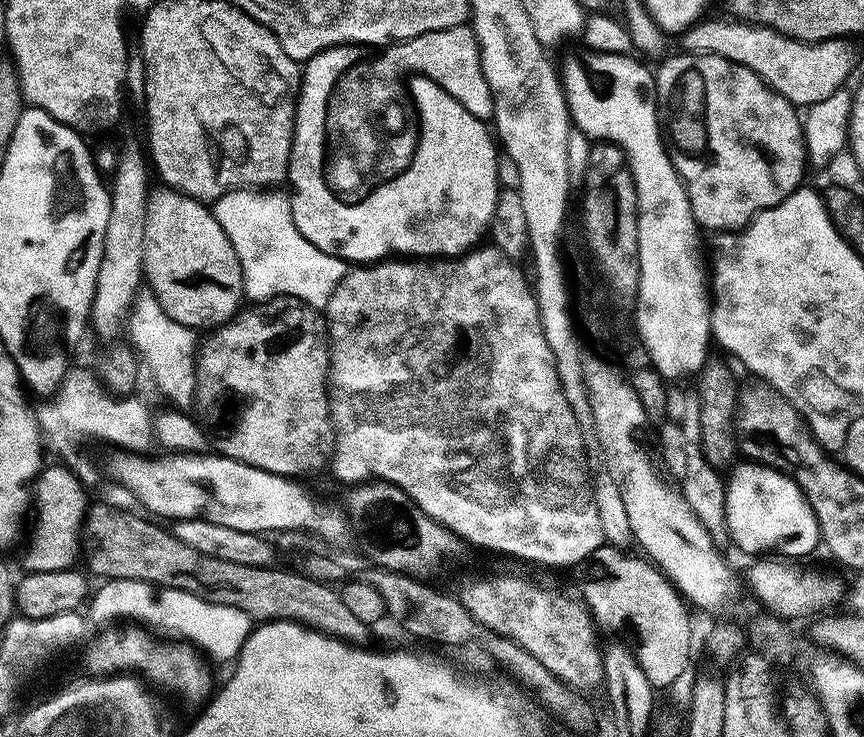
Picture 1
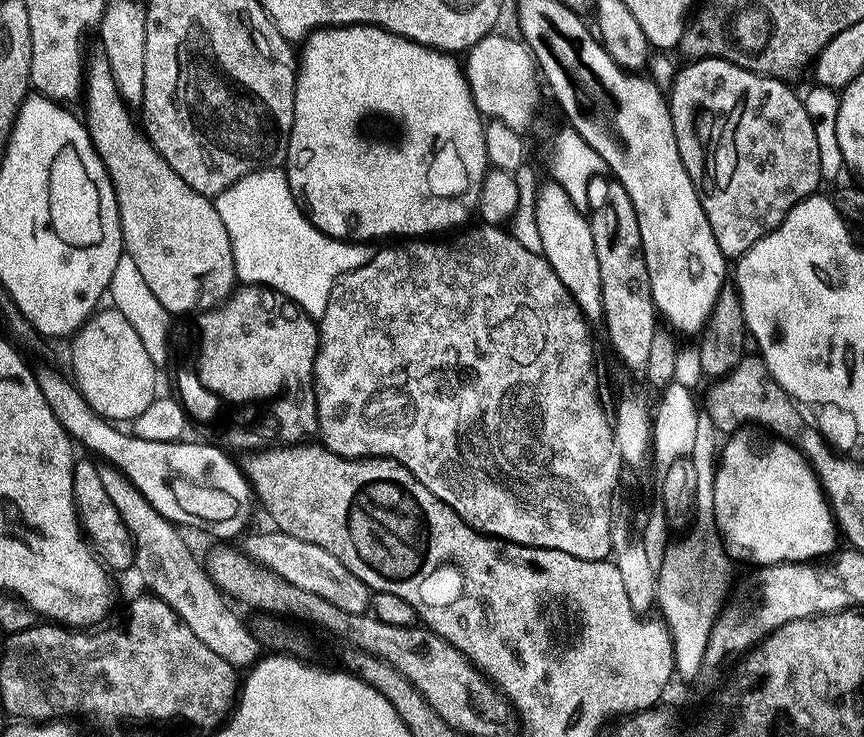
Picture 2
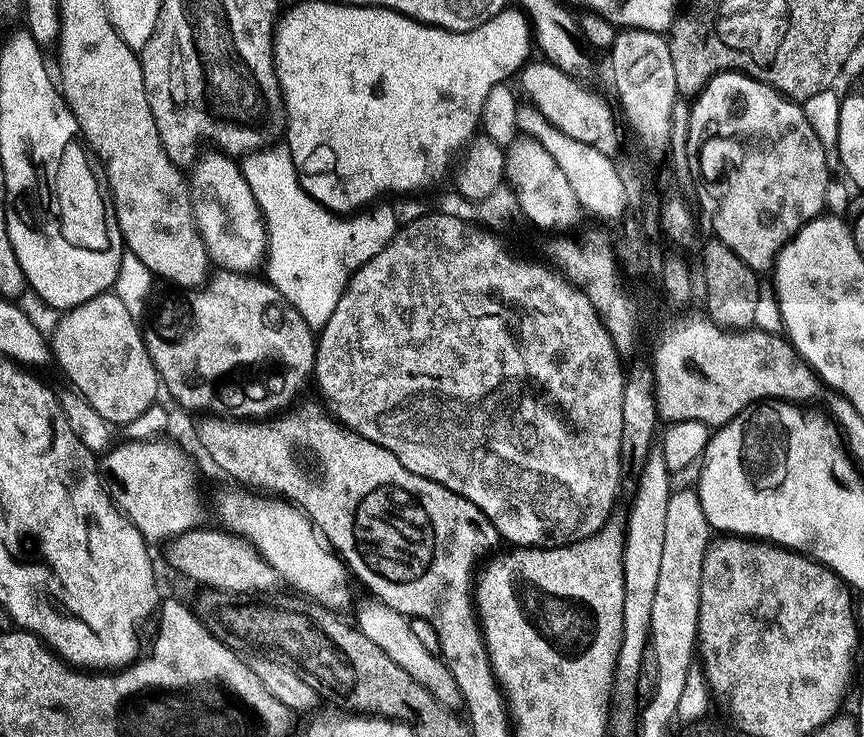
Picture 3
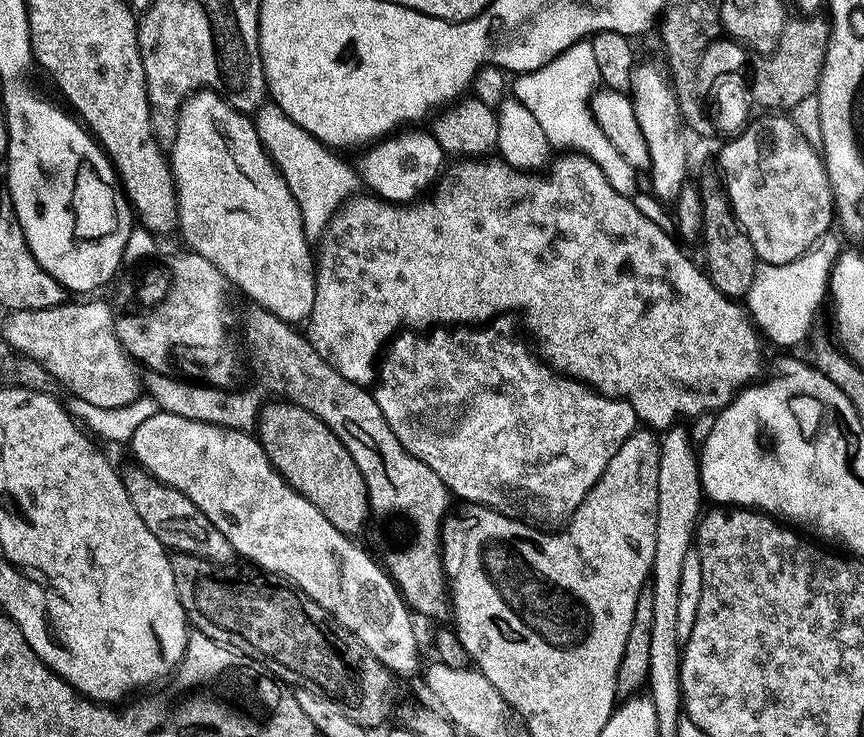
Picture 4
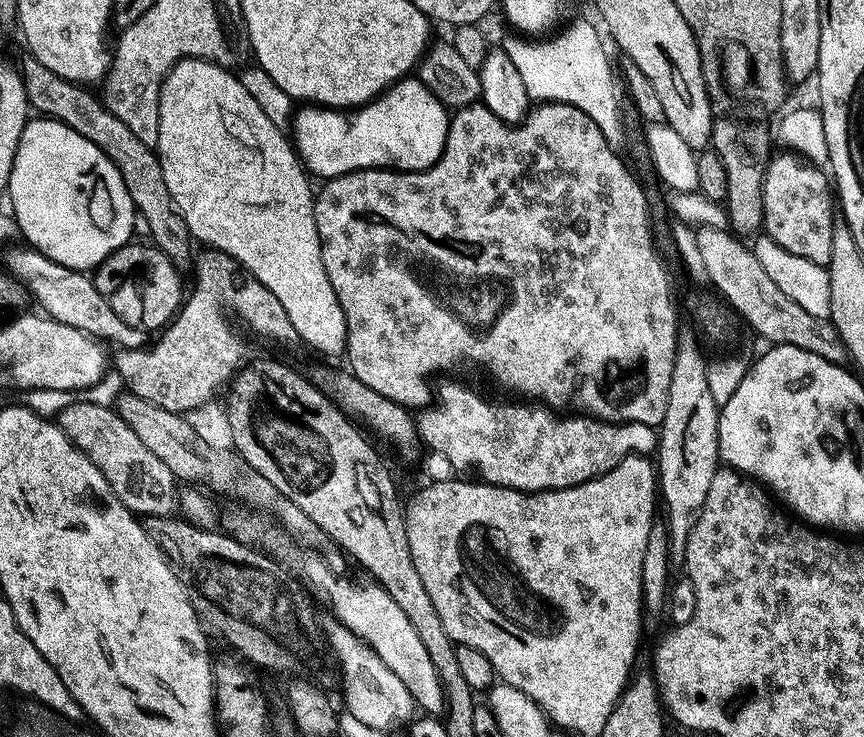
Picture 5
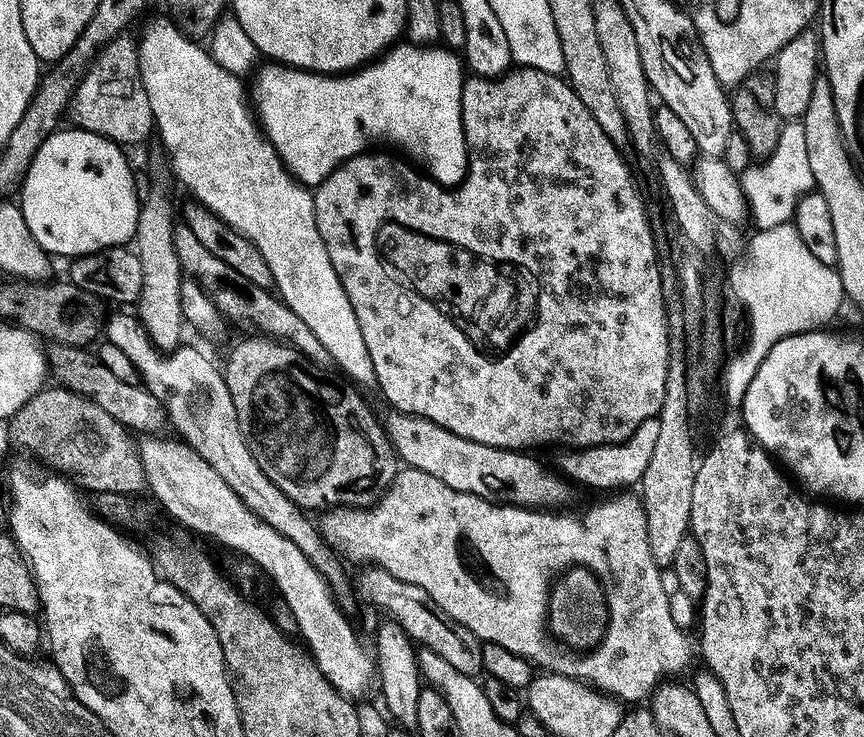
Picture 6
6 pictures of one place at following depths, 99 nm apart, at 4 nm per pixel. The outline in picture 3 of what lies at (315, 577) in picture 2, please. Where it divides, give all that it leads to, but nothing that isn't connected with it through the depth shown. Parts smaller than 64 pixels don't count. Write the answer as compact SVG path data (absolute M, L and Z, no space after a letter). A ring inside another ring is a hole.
M368 598L368 601L360 608L356 626L364 637L369 638L370 642L389 655L419 685L430 690L443 705L454 710L458 708L458 704L463 703L463 695L448 665L441 657L434 656L426 650L426 647L414 634L409 617L398 614L393 608L385 606L384 603L374 598Z

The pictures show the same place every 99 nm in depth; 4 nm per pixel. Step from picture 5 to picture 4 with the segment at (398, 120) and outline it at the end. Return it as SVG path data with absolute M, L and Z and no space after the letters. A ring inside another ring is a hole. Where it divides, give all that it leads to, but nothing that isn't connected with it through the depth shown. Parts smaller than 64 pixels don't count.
M404 130L375 146L358 163L358 176L369 184L377 197L389 203L405 205L421 199L441 179L446 153L435 135L420 130ZM429 187L429 188L428 188ZM428 188L428 189L427 189ZM426 191L426 192L424 192ZM424 192L424 193L423 193Z

